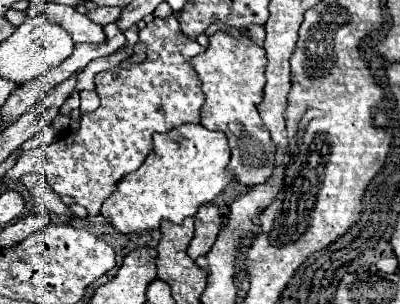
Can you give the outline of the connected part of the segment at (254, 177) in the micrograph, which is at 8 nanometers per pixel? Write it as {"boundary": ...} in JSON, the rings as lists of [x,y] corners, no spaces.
{"boundary":[[[216,32],[210,36],[210,46],[204,54],[198,54],[192,58],[192,66],[198,72],[202,80],[202,90],[206,94],[206,102],[202,106],[202,126],[208,130],[222,130],[228,138],[230,150],[232,150],[232,160],[228,164],[228,170],[234,174],[234,178],[244,184],[244,186],[256,186],[264,184],[268,176],[272,176],[272,164],[274,162],[274,152],[276,146],[270,142],[270,132],[266,130],[260,114],[258,114],[258,104],[264,96],[264,64],[266,64],[266,52],[256,44],[246,38],[236,38],[224,32]]]}

